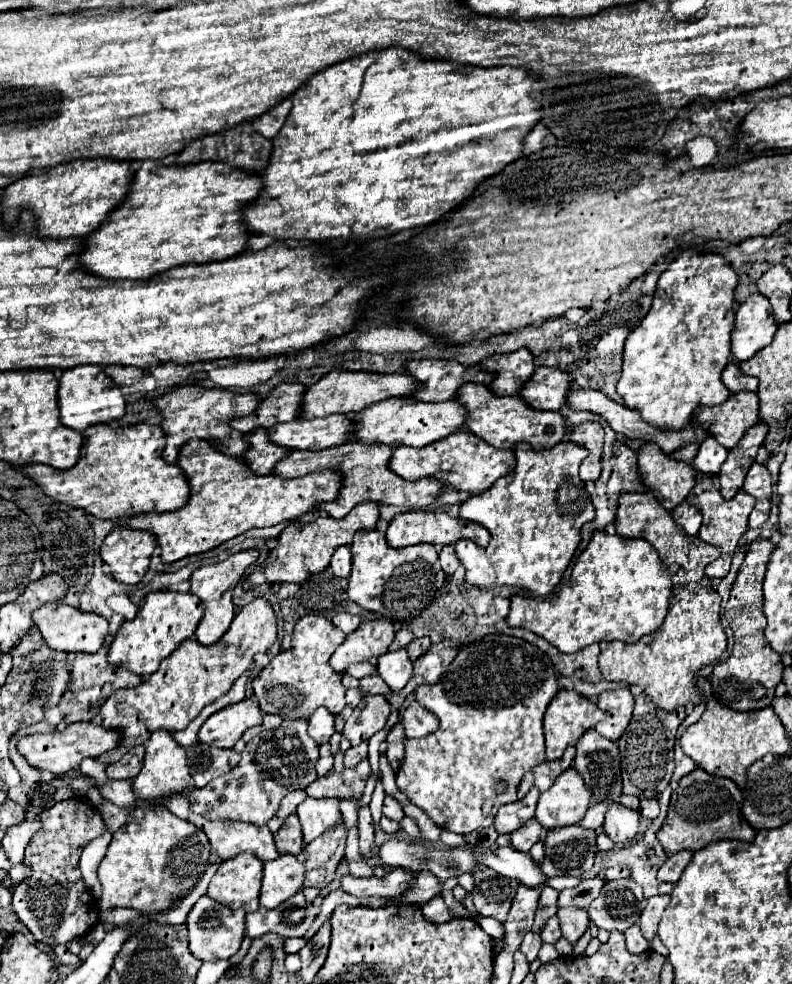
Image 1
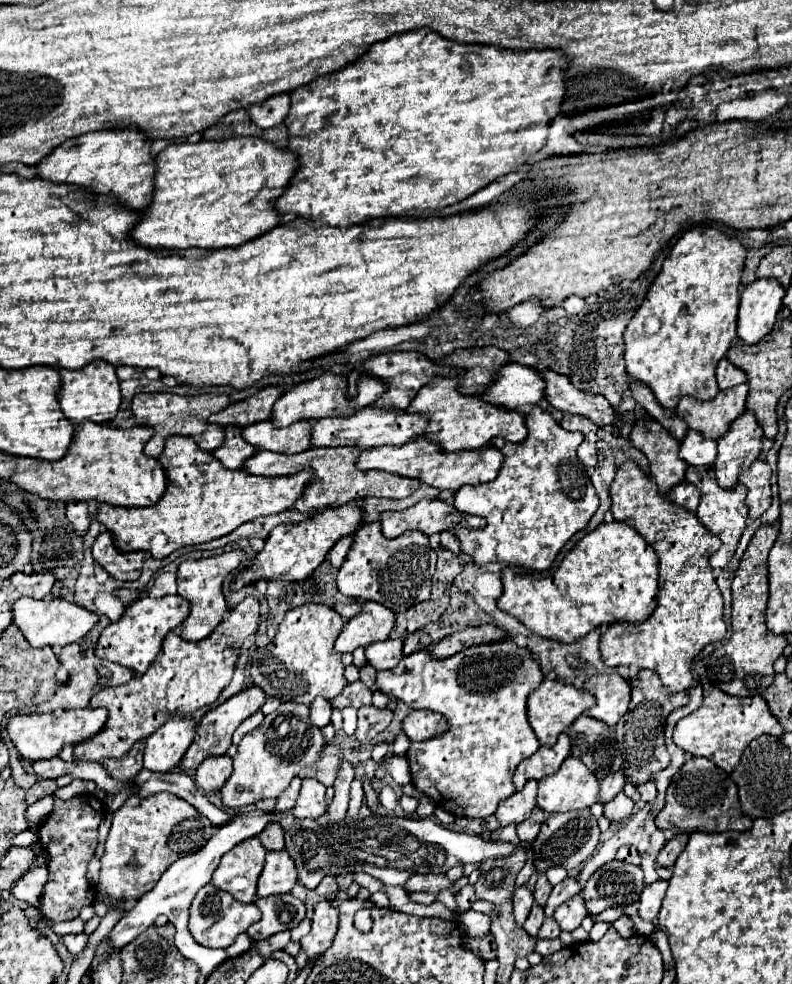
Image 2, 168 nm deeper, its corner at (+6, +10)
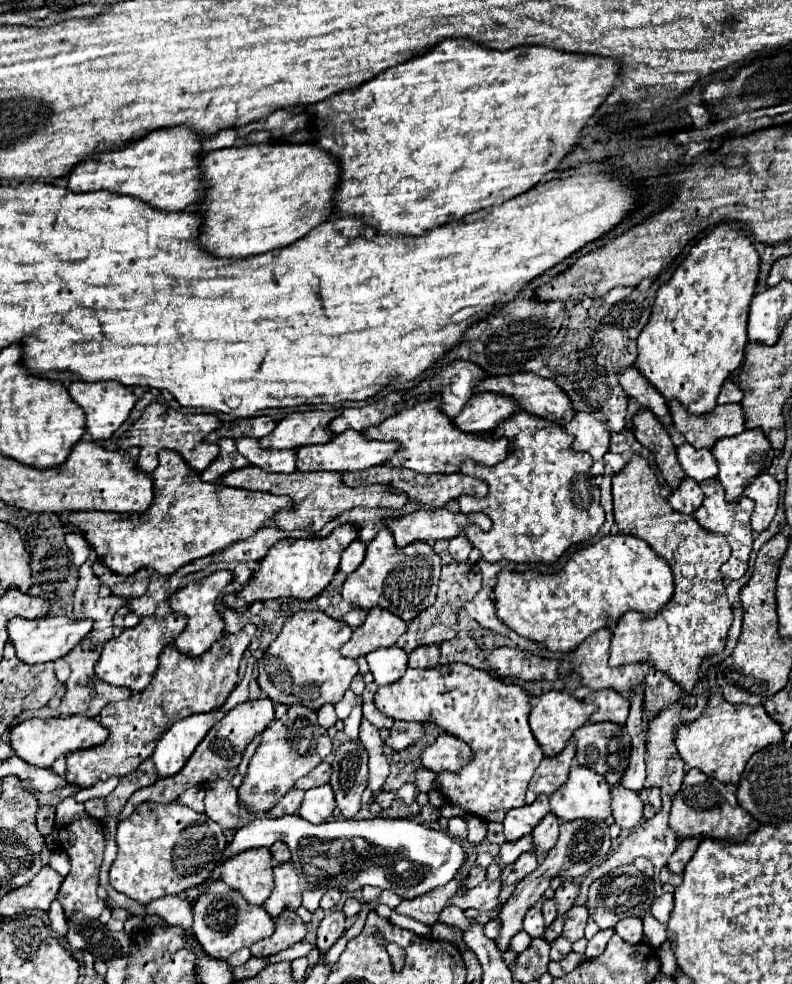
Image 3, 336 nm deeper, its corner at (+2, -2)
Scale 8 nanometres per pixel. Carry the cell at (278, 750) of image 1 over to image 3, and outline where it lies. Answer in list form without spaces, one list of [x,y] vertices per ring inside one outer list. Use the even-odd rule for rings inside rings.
[[[295,704],[287,710],[283,720],[273,720],[261,734],[261,744],[255,750],[247,774],[237,788],[239,802],[257,816],[271,810],[297,782],[297,778],[311,772],[331,754],[331,738],[327,730],[317,724],[317,712],[301,704]]]

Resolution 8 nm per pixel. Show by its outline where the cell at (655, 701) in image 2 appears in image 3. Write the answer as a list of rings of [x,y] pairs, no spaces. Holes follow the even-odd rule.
[[[649,668],[643,684],[643,712],[647,720],[653,720],[663,706],[669,706],[671,702],[683,702],[685,706],[695,706],[695,698],[685,694],[669,676],[663,672]]]

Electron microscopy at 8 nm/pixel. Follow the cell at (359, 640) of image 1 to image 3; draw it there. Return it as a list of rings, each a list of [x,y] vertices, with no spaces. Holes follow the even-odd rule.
[[[373,608],[367,614],[367,620],[353,630],[351,640],[341,648],[341,654],[345,658],[357,660],[359,656],[365,656],[377,648],[387,648],[397,642],[401,634],[405,634],[407,622],[403,622],[399,616],[383,610]]]

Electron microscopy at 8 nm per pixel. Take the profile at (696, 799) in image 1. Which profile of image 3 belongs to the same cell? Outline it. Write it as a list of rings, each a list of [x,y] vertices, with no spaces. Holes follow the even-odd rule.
[[[689,770],[683,778],[681,790],[673,798],[669,826],[675,830],[679,838],[713,838],[713,840],[727,840],[727,842],[743,842],[751,832],[759,828],[759,822],[747,814],[737,798],[735,798],[735,786],[723,784],[715,778],[705,776],[699,770]]]

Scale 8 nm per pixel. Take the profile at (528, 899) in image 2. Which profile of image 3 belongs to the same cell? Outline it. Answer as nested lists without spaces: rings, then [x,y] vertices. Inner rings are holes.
[[[529,908],[523,920],[523,930],[531,936],[531,938],[539,938],[545,932],[545,924],[543,924],[543,916],[537,908]]]

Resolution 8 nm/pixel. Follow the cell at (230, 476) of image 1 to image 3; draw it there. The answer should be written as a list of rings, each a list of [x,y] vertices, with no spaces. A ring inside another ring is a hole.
[[[171,450],[159,452],[159,466],[151,478],[155,484],[155,500],[145,514],[71,512],[67,516],[67,526],[79,528],[97,556],[115,574],[129,576],[139,568],[153,568],[163,576],[173,574],[187,562],[219,552],[231,546],[231,542],[251,538],[259,528],[271,524],[279,510],[293,506],[287,496],[203,482],[199,472],[191,470]]]

